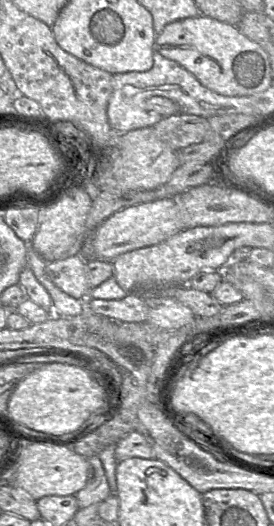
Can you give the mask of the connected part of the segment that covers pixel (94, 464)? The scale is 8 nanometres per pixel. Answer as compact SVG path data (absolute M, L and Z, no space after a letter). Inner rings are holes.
M92 456L87 459L88 478L86 484L74 495L79 509L105 500L111 495L108 480L99 456Z

